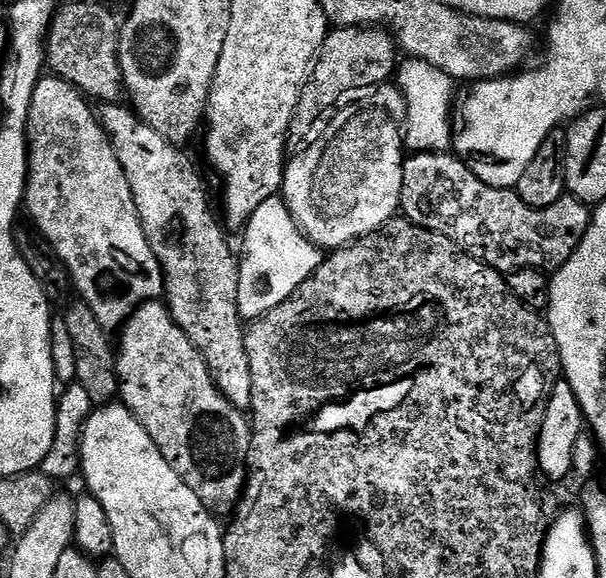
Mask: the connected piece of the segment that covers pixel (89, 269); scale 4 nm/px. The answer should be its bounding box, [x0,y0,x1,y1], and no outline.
[23,76,165,332]

